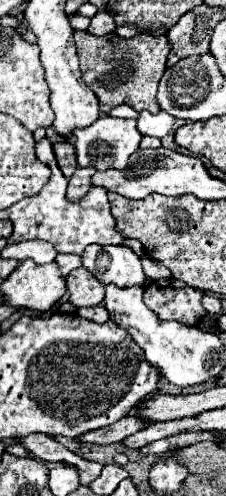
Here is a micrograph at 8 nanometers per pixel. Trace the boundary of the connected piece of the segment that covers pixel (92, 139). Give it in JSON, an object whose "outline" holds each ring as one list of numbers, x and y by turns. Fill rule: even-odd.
{"outline":[[101,114,99,120,87,128,77,128,73,136,75,136,79,166,95,166,97,170,125,168,129,156,139,148,139,142,141,142,141,134,137,130,135,120,113,118,109,114]]}

